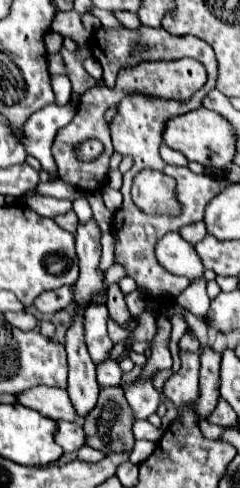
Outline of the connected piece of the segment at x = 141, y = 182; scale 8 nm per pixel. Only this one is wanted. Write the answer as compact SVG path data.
M156 170L138 172L132 184L134 204L154 216L178 216L180 202L176 200L174 180Z

